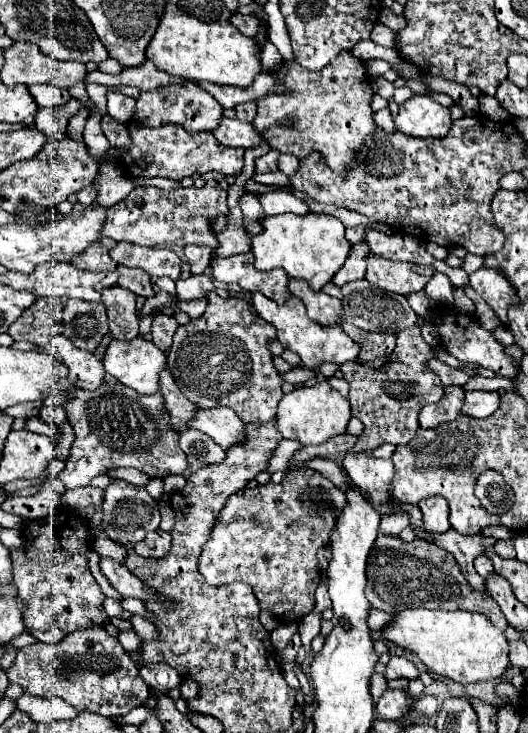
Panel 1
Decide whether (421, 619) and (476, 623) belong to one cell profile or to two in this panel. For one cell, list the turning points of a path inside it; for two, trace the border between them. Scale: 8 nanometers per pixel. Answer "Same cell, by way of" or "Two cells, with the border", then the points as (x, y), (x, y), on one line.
Same cell, by way of (452, 628)

